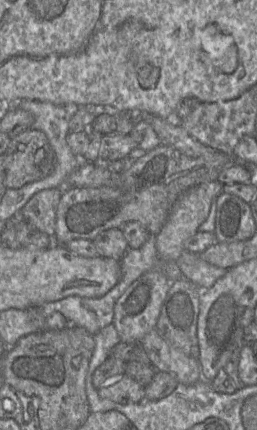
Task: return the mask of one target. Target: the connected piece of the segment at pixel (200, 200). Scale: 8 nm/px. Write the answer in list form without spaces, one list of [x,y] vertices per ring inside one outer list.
[[[216,181],[193,186],[182,193],[174,203],[171,212],[160,232],[155,236],[158,256],[164,261],[177,261],[185,252],[184,244],[207,219],[211,203],[222,192],[223,184]]]

